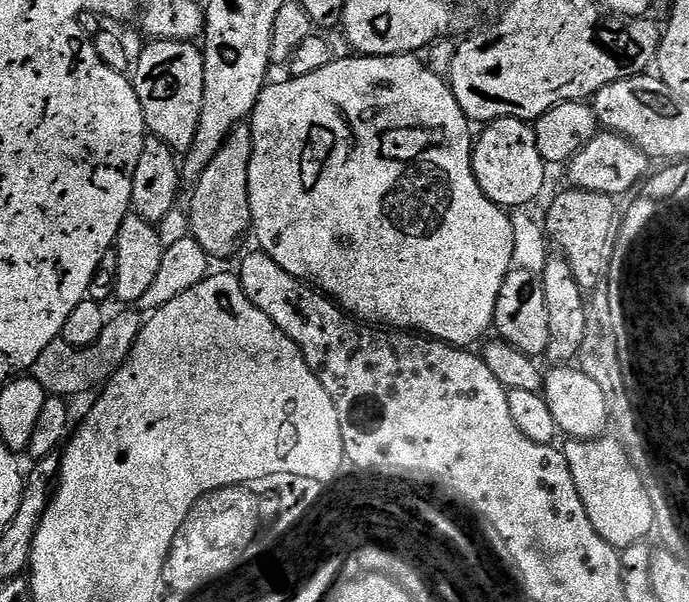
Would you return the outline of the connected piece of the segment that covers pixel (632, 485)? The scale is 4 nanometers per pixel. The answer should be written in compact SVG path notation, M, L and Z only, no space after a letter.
M605 434L599 439L569 439L567 443L568 445L563 445L562 451L570 466L570 474L574 474L574 486L578 486L578 494L586 506L586 514L590 514L590 522L594 522L594 530L598 530L598 534L606 538L606 542L610 542L610 546L614 546L617 550L647 541L649 539L647 536L650 534L652 536L656 527L654 506L651 505L638 470L631 464L619 441Z

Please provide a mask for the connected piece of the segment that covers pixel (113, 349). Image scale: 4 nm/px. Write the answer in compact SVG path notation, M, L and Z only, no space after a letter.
M120 310L116 317L109 319L104 325L102 334L98 342L94 342L85 348L75 348L58 339L42 354L38 354L38 362L30 369L30 375L33 380L39 382L44 391L49 396L62 396L73 398L80 396L83 392L95 393L103 389L104 385L111 381L112 376L128 361L132 354L132 348L136 345L138 334L144 328L145 317L136 310Z

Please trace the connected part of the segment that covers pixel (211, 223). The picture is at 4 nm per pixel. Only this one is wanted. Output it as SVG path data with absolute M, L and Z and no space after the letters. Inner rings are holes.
M247 123L239 124L228 136L214 162L195 181L192 205L186 211L191 237L213 261L224 260L240 248L244 235L252 232L250 210L250 158L252 157L252 130Z

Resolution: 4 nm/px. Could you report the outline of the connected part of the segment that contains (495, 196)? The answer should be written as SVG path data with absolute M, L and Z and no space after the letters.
M502 118L491 121L484 133L477 135L472 149L472 169L478 186L499 208L520 210L544 188L546 165L538 154L535 127L527 120Z

